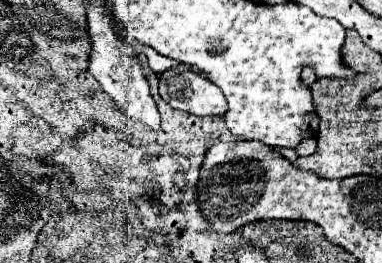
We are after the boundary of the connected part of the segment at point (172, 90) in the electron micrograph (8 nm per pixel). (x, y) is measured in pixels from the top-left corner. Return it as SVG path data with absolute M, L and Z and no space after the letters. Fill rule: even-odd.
M169 69L159 79L159 95L173 107L191 115L217 115L227 113L227 103L217 85L193 69Z

